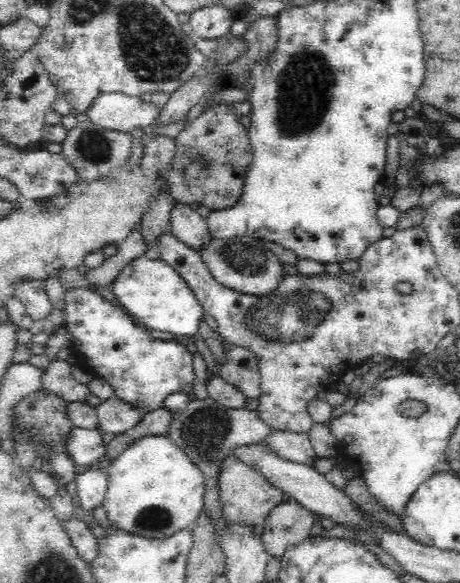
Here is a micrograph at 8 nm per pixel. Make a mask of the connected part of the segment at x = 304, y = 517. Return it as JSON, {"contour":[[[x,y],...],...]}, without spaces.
{"contour":[[[296,499],[274,507],[266,517],[261,540],[270,556],[280,559],[287,547],[300,545],[310,539],[316,514],[303,507]]]}

